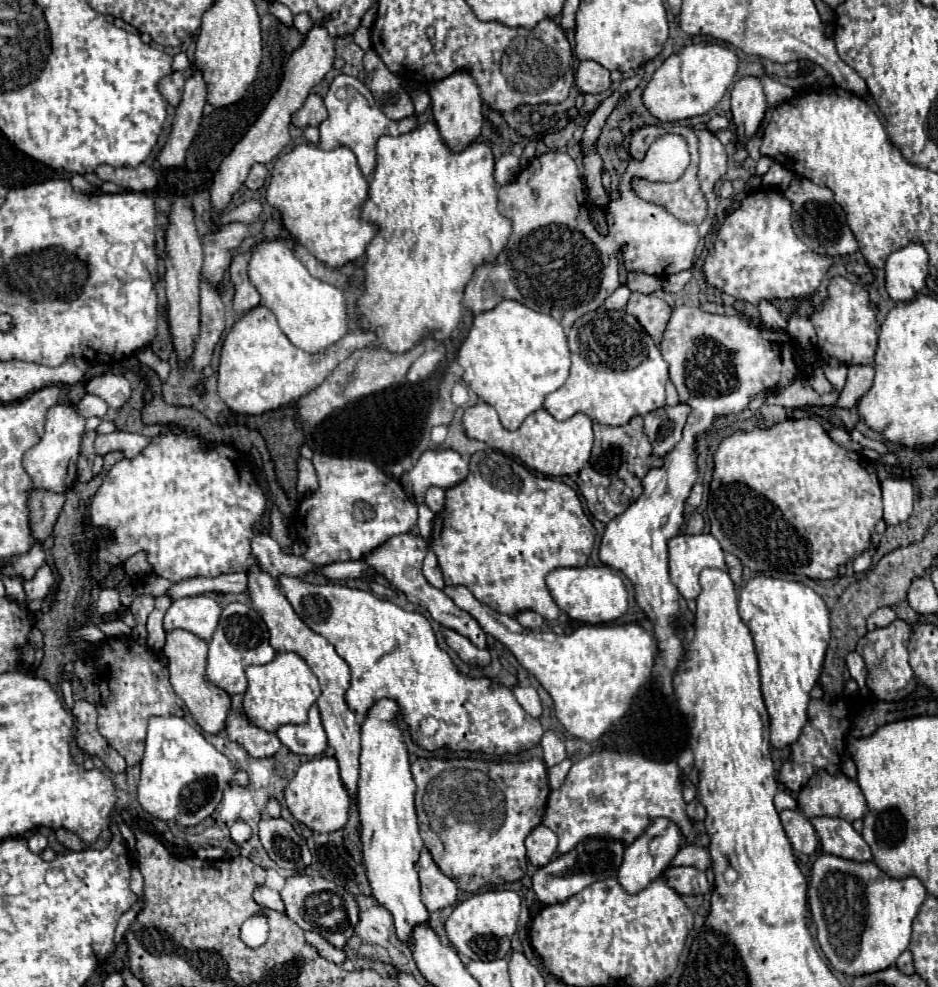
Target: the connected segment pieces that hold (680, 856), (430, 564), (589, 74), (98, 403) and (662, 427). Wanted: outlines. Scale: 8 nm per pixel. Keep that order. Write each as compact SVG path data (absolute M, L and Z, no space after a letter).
M683 845L677 855L671 859L669 863L671 867L693 866L701 871L707 871L711 867L711 859L709 859L709 851L699 847L699 845Z
M433 551L427 553L427 557L425 557L425 561L423 561L422 571L423 575L425 575L425 579L427 579L433 587L437 587L437 589L443 589L443 587L445 587L443 575L441 575L441 569L439 569L439 565L437 565L437 557L433 557Z
M581 61L575 73L575 81L583 93L603 93L611 87L609 75L611 73L603 65L595 61Z
M89 393L77 403L75 409L77 409L77 413L79 413L81 417L85 417L85 419L89 419L89 417L103 417L103 415L107 413L105 401L101 401L99 397L89 395Z
M679 403L675 407L657 409L643 417L645 435L653 447L653 455L663 457L677 445L689 411L691 409L685 403Z

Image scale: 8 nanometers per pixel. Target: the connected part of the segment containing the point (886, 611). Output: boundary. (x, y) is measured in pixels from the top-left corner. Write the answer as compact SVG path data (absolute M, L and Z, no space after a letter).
M881 607L873 615L867 617L867 631L873 631L873 627L887 627L897 619L895 611L891 607Z

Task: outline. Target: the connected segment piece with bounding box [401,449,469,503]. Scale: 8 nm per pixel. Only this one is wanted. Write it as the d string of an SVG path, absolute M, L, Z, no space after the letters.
M441 449L441 451L425 451L417 461L417 465L401 475L401 483L417 503L423 503L425 491L429 487L435 485L441 489L451 489L457 483L465 481L467 475L469 465L459 453L451 449Z

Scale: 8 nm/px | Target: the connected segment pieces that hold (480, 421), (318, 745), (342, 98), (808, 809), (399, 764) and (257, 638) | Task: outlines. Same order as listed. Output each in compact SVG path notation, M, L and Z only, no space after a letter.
M477 403L469 409L465 409L465 415L463 415L465 433L471 439L483 441L489 447L493 447L505 455L519 457L529 469L535 469L535 471L539 471L543 475L551 475L551 477L575 475L587 465L591 445L593 445L591 425L593 425L591 419L583 413L575 413L567 421L557 421L545 409L539 409L539 411L531 413L517 431L509 431L499 423L495 409L487 403Z
M313 705L309 709L307 723L283 725L277 729L277 737L289 751L293 751L297 755L307 755L307 757L321 755L327 747L327 735L321 725L317 705Z
M337 75L333 79L333 83L329 85L329 91L325 95L325 107L327 107L327 113L329 117L319 125L319 133L321 133L321 141L319 141L319 147L321 149L335 149L339 145L343 147L349 147L357 161L359 161L359 169L361 173L369 179L373 175L373 169L375 169L375 143L381 135L403 135L403 133L409 133L413 127L417 125L417 117L419 114L425 112L430 105L430 97L426 91L421 91L420 85L413 81L405 80L403 83L404 89L409 93L415 108L415 113L409 119L403 119L403 121L391 121L387 119L387 115L377 107L371 91L355 77L349 77L349 75Z
M825 769L813 773L807 785L799 791L799 809L807 817L837 817L853 823L867 813L865 797L855 779L839 773L831 775Z
M391 699L377 701L361 727L361 767L357 805L361 817L361 849L363 865L371 885L371 895L381 907L391 911L395 933L401 943L411 945L413 929L419 923L429 923L429 911L419 895L419 879L415 863L423 851L415 815L415 785L409 771L409 753L403 743L403 733L397 725L397 703Z
M229 603L221 611L219 627L209 643L209 659L207 659L207 677L217 687L225 689L229 695L247 691L245 669L249 665L263 665L275 657L275 649L269 645L269 631L261 615L243 603Z

